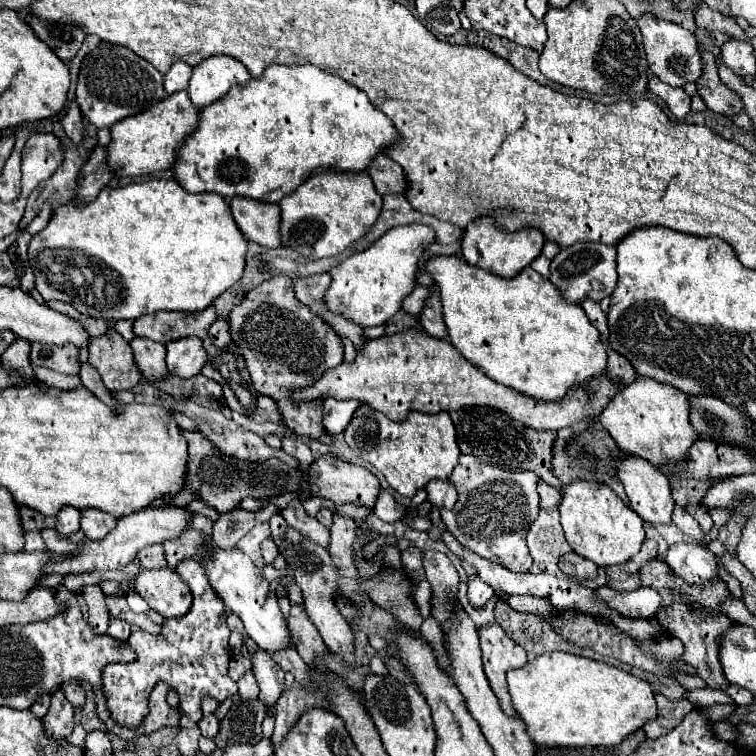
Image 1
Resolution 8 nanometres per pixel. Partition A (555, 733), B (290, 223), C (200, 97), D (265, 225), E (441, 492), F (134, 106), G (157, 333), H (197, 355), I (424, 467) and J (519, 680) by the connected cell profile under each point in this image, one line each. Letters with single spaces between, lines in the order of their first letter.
A J
B
C
D
E
F
G
H
I

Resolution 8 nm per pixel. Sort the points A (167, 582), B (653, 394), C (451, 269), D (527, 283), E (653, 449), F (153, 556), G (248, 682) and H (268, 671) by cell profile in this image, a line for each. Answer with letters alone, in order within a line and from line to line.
A
B E
C D
F
G
H

